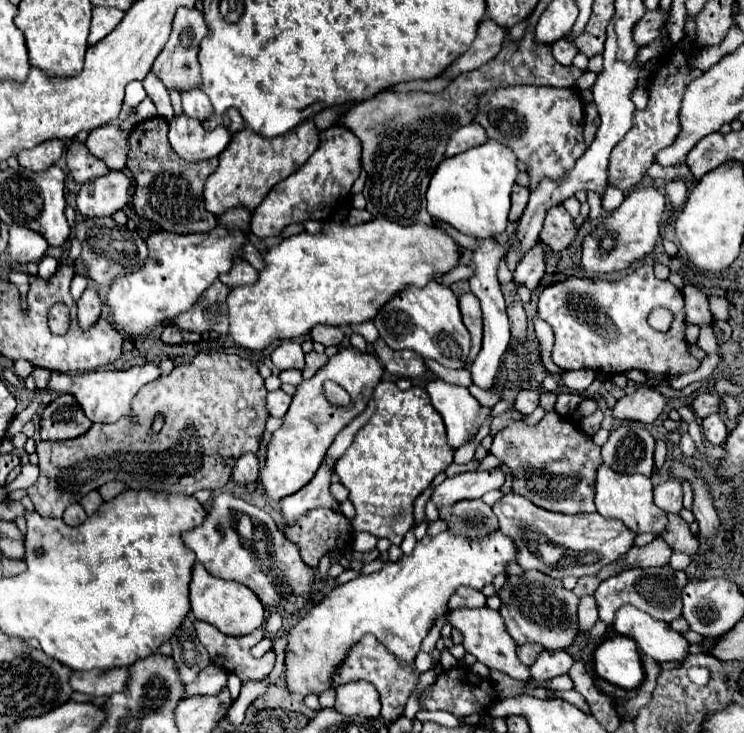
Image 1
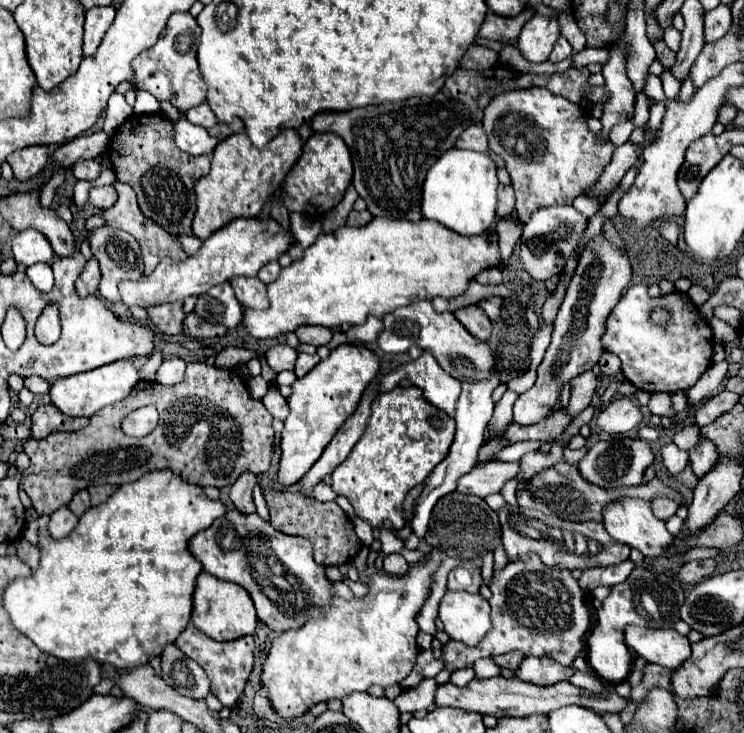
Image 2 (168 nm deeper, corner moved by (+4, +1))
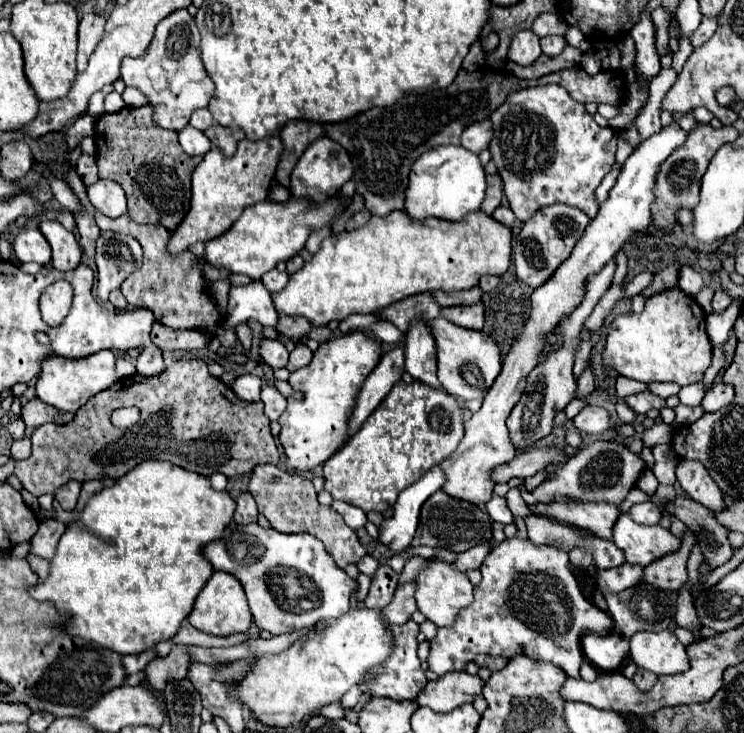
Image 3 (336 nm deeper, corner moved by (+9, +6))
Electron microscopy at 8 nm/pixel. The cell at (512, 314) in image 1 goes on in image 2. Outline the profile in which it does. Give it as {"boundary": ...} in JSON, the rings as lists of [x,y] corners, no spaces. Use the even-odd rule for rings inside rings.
{"boundary":[[[487,298],[487,300],[483,300],[479,306],[485,310],[485,314],[487,314],[493,322],[501,318],[501,308],[503,308],[503,300],[501,300],[501,298]]]}

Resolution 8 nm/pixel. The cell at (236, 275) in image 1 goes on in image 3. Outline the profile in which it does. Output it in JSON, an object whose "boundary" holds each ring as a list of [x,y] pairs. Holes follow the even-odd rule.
{"boundary":[[[252,281],[250,285],[244,287],[232,287],[230,291],[226,323],[230,327],[236,327],[250,319],[270,327],[274,327],[278,321],[278,313],[274,309],[272,297],[260,281]]]}

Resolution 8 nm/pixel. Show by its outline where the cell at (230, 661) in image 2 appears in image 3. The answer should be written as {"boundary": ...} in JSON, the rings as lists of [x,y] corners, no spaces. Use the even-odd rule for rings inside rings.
{"boundary":[[[174,645],[164,659],[154,659],[146,665],[144,677],[154,691],[164,691],[170,681],[182,681],[186,677],[190,657],[186,645]]]}

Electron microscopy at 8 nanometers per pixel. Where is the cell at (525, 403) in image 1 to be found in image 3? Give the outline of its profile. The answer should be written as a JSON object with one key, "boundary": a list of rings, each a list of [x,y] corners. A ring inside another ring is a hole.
{"boundary":[[[614,260],[610,261],[598,275],[588,279],[586,285],[586,295],[582,299],[582,303],[578,305],[578,309],[566,317],[560,327],[558,333],[562,333],[564,337],[564,345],[558,351],[552,351],[548,355],[542,357],[542,361],[532,369],[532,373],[528,375],[528,385],[518,401],[518,405],[512,409],[506,425],[510,431],[510,441],[516,447],[518,453],[526,451],[528,447],[534,447],[538,441],[542,441],[544,437],[548,437],[552,433],[552,423],[558,411],[564,411],[566,405],[572,401],[572,397],[576,395],[576,387],[574,387],[574,375],[572,375],[572,365],[574,365],[574,353],[576,347],[580,343],[580,333],[582,333],[582,323],[584,319],[592,313],[594,305],[598,303],[598,299],[610,289],[612,285],[612,277],[616,271],[616,263]]]}

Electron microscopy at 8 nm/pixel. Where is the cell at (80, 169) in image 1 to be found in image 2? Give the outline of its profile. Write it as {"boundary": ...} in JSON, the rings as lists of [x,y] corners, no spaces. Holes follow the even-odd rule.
{"boundary":[[[79,160],[71,170],[77,180],[97,180],[101,174],[101,164],[99,160]]]}

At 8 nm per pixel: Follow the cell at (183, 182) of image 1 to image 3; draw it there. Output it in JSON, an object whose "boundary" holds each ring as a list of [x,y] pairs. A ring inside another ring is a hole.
{"boundary":[[[142,105],[142,107],[124,107],[118,113],[110,115],[100,115],[96,121],[96,161],[100,169],[100,179],[112,179],[122,185],[128,197],[128,215],[136,223],[154,223],[154,225],[164,225],[168,231],[174,231],[182,219],[186,217],[190,209],[190,177],[196,169],[196,165],[202,161],[202,157],[190,157],[182,151],[178,143],[178,133],[174,131],[164,131],[152,125],[152,107]]]}

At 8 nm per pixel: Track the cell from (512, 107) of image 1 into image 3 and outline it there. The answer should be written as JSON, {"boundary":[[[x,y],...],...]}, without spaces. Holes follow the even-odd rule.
{"boundary":[[[560,85],[528,87],[510,93],[506,103],[500,105],[490,115],[490,121],[494,125],[490,155],[502,177],[504,193],[508,197],[510,209],[520,221],[528,221],[538,209],[552,203],[566,203],[582,209],[590,219],[596,217],[600,203],[594,191],[600,185],[602,177],[612,169],[614,153],[616,153],[616,141],[614,141],[616,133],[610,127],[600,127],[592,119],[592,115],[584,109],[584,105],[574,101]]]}

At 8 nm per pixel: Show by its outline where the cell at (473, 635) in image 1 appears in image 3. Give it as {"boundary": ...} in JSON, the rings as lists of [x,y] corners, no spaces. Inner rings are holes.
{"boundary":[[[430,559],[430,563],[416,575],[414,583],[416,583],[414,599],[416,599],[418,611],[426,619],[436,623],[438,627],[452,625],[454,617],[458,615],[458,609],[470,605],[470,599],[472,599],[472,583],[470,583],[470,579],[464,573],[460,573],[452,563],[446,563],[442,559]]]}

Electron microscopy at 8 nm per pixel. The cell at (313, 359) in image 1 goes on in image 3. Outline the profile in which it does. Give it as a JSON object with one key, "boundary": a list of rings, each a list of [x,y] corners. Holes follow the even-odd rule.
{"boundary":[[[298,343],[296,349],[290,353],[290,361],[288,361],[286,369],[288,371],[296,371],[296,369],[308,365],[310,361],[312,361],[312,351],[304,343]]]}

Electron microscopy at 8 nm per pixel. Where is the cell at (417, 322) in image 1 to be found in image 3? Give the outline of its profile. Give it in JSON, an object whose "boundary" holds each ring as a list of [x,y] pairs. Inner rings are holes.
{"boundary":[[[436,317],[430,321],[432,335],[438,347],[438,379],[446,393],[460,397],[464,401],[484,397],[492,387],[494,379],[500,373],[500,349],[496,341],[482,331],[472,331],[464,327],[456,327],[454,323],[446,321],[444,317]]]}

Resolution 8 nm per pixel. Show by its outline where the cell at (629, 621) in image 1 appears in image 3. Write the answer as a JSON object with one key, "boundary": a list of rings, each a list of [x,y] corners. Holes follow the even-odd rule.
{"boundary":[[[668,629],[660,633],[636,633],[630,639],[630,655],[638,667],[654,671],[656,675],[684,673],[690,669],[684,645]]]}

